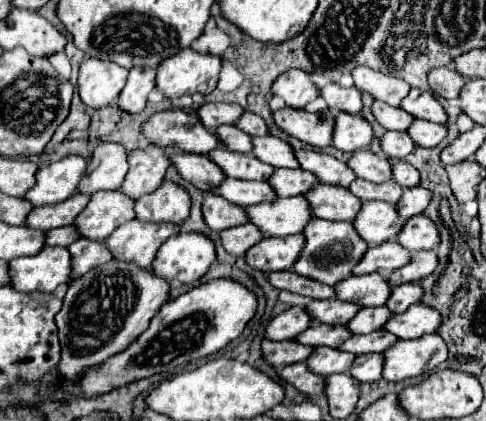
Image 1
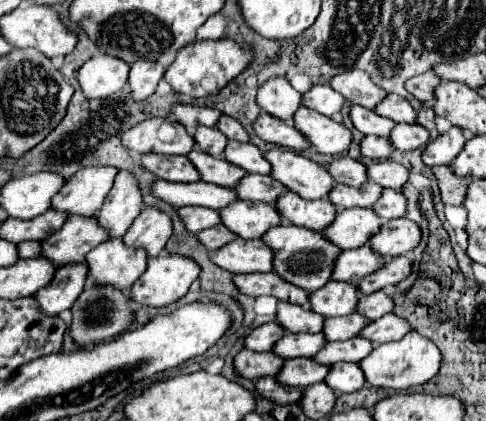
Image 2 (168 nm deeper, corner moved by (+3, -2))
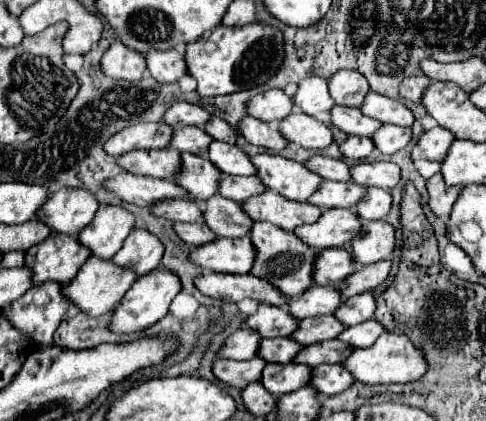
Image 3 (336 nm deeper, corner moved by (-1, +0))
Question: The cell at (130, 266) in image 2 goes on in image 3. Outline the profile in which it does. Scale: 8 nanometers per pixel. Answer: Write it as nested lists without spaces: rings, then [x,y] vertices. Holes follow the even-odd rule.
[[[89,258],[79,274],[61,290],[61,294],[73,304],[77,306],[83,314],[89,314],[89,316],[101,316],[105,312],[109,312],[123,296],[125,292],[129,290],[129,286],[137,280],[135,272],[133,270],[125,270],[125,268],[119,268],[115,266],[113,262],[109,260],[101,260],[101,258]]]

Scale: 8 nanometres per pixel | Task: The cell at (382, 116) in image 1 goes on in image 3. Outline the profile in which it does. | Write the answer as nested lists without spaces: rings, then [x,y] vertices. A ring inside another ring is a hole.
[[[333,106],[331,108],[331,126],[339,128],[345,134],[351,136],[371,136],[381,122],[369,116],[363,116],[359,108],[347,108],[347,106]]]

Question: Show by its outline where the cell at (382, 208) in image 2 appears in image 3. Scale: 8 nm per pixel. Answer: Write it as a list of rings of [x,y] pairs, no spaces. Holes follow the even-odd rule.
[[[367,188],[367,194],[355,204],[355,214],[361,220],[383,220],[391,208],[391,194],[379,188]]]

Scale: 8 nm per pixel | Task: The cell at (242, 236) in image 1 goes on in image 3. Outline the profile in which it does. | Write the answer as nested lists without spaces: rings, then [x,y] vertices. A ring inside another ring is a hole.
[[[175,222],[173,224],[175,234],[189,246],[203,246],[205,242],[215,240],[217,236],[207,228],[207,224],[201,222],[193,222],[193,224],[183,224],[183,222]]]

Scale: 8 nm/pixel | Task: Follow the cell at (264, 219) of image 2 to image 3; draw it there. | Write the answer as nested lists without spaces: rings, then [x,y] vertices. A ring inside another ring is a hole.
[[[213,194],[203,204],[203,220],[219,238],[241,238],[251,230],[253,220],[241,210],[239,202],[231,202]]]

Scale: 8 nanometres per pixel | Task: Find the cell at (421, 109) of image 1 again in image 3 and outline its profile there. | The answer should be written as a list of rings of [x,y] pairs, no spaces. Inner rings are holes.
[[[369,92],[359,110],[369,118],[377,118],[381,124],[397,124],[397,126],[413,124],[411,110],[407,110],[399,100],[391,100],[377,92]]]

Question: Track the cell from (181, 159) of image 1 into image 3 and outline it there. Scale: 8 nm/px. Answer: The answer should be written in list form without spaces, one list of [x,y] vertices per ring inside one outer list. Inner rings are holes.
[[[175,148],[163,150],[133,150],[117,156],[117,164],[131,174],[151,178],[171,178],[179,172],[181,154]]]

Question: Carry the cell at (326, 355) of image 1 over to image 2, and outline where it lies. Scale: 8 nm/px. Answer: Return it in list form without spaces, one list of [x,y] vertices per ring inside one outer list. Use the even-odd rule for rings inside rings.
[[[293,358],[293,360],[285,360],[285,366],[277,374],[277,380],[287,386],[307,388],[315,382],[323,382],[329,368],[331,366],[315,364],[313,358]]]

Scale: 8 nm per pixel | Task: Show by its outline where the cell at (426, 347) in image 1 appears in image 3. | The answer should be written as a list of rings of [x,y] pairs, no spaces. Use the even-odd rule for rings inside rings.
[[[381,334],[373,346],[369,348],[355,348],[347,362],[343,362],[343,368],[347,368],[355,380],[363,384],[397,384],[397,382],[413,382],[419,380],[427,372],[427,360],[423,358],[423,352],[411,344],[411,340],[403,334]]]

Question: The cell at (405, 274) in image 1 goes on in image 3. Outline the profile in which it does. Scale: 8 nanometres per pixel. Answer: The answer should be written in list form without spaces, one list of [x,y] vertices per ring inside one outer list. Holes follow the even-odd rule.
[[[379,260],[375,264],[367,264],[363,268],[359,268],[355,274],[351,274],[351,278],[347,278],[347,282],[341,282],[337,286],[337,290],[339,290],[339,294],[343,294],[343,298],[351,298],[355,294],[369,292],[385,282],[389,270],[391,270],[389,260]]]

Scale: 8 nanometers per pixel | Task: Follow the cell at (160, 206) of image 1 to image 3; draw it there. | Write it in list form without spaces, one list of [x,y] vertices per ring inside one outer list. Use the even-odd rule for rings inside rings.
[[[133,230],[123,242],[123,248],[115,254],[113,262],[121,268],[135,270],[137,276],[145,276],[161,266],[161,256],[163,244],[157,236],[147,230]]]

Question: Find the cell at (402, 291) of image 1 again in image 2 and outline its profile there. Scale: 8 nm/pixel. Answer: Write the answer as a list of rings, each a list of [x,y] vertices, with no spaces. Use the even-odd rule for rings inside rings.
[[[379,290],[379,292],[369,294],[369,296],[363,296],[359,300],[359,310],[357,312],[359,314],[365,314],[369,320],[377,320],[377,318],[389,314],[393,310],[393,304],[395,304],[393,298],[387,292]]]

